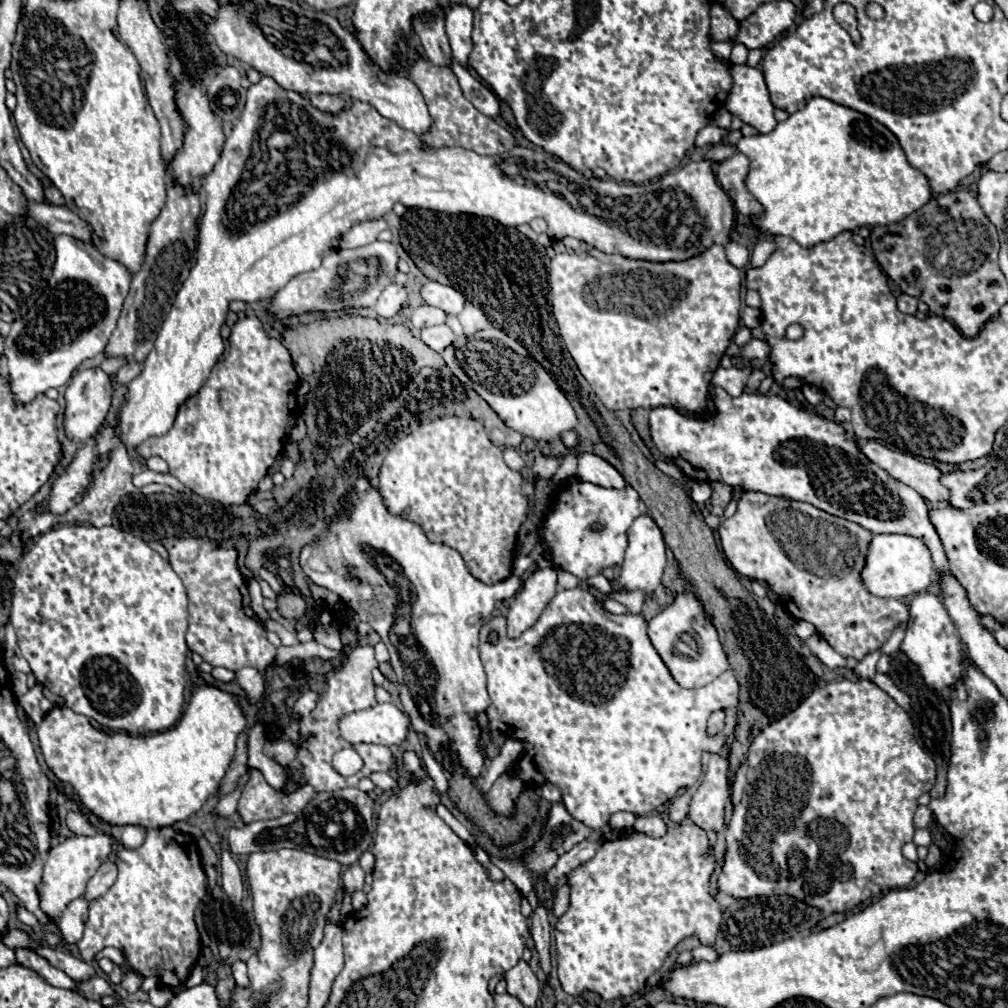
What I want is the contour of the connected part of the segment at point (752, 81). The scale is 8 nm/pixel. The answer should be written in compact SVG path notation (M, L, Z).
M732 65L732 79L732 93L724 107L760 133L770 133L778 121L774 119L774 105L762 71L748 65Z

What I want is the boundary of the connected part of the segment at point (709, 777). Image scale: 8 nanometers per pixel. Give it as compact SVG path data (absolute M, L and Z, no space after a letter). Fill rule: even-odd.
M712 757L706 767L704 781L692 797L688 817L706 831L720 831L724 827L724 807L728 797L728 761L724 757Z

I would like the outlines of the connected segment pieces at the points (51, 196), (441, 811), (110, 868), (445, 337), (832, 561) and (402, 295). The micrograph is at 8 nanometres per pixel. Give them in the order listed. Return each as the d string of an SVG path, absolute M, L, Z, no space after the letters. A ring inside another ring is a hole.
M42 177L42 181L44 181L44 191L46 191L46 199L52 203L52 205L66 205L66 201L64 201L64 197L62 197L62 193L50 183L50 179L48 177Z
M443 804L436 807L436 812L463 841L470 846L475 845L475 840L468 829Z
M112 859L106 861L106 863L96 871L96 875L88 881L88 889L86 889L88 901L92 901L92 899L104 895L104 893L112 887L112 883L116 881L116 875L118 875L116 863L114 863Z
M448 325L426 327L426 329L422 329L420 337L422 337L422 341L424 341L428 347L432 347L432 349L438 351L438 353L444 351L444 349L454 341L454 333L452 333L452 329L450 329Z
M744 491L738 499L736 513L718 527L718 533L724 555L732 567L748 579L764 579L784 601L792 617L812 623L816 631L828 641L828 645L842 657L854 657L856 661L862 661L864 655L882 647L892 629L908 625L910 611L904 601L880 599L866 589L860 573L864 569L868 545L874 535L856 523L832 517L812 507L810 503L794 503L782 497Z
M390 283L382 291L382 295L378 297L376 311L378 311L380 317L390 319L390 317L394 317L402 309L404 301L406 301L406 289L402 285L398 285L398 283Z

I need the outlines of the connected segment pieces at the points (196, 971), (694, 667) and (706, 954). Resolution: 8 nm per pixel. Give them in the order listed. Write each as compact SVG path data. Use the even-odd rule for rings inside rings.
M196 963L196 965L194 965L194 967L192 968L192 971L190 971L190 975L188 976L188 979L186 979L184 985L186 988L198 986L204 982L204 978L204 968L200 966L198 963Z
M684 591L682 595L678 595L672 605L668 605L662 613L658 613L650 623L648 623L648 637L654 645L654 649L658 651L658 655L662 657L664 665L668 667L670 675L674 677L674 681L680 687L686 689L698 689L704 687L708 683L712 683L718 675L722 675L728 669L728 661L726 655L722 651L722 645L718 641L718 633L714 629L714 625L710 623L710 619L706 617L700 601L690 593ZM684 637L692 637L696 643L696 653L694 655L682 655L678 651L678 641L682 641Z
M696 947L692 951L692 955L694 955L694 961L708 961L708 963L712 963L712 961L718 959L718 953L712 947Z

